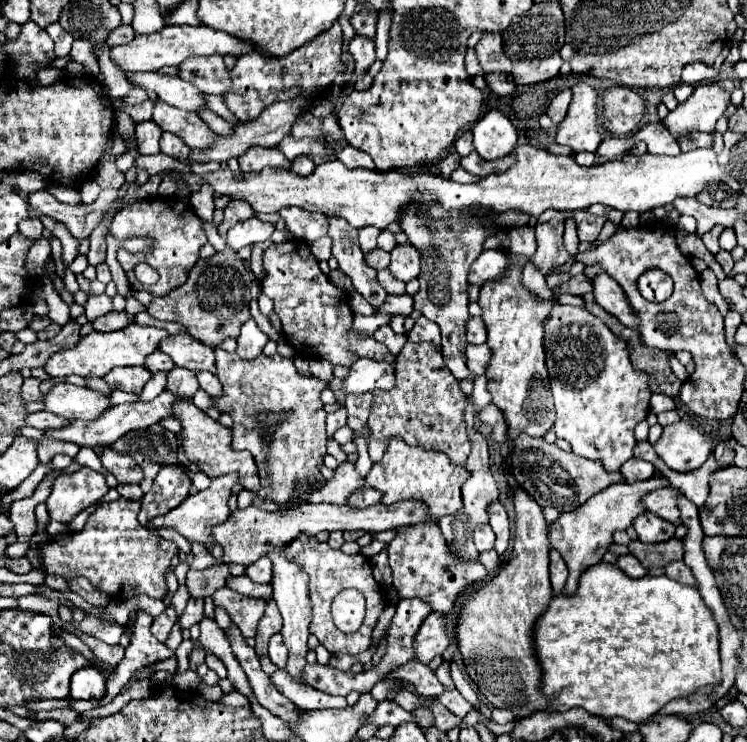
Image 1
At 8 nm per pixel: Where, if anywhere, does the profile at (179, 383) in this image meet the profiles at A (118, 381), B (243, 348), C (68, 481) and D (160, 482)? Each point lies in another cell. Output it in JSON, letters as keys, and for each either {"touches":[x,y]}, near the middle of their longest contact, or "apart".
{"A":"apart","B":"apart","C":"apart","D":"apart"}

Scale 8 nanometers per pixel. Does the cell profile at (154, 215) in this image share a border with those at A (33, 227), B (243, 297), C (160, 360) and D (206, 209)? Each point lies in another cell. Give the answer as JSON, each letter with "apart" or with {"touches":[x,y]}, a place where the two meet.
{"A":"apart","B":{"touches":[179,285]},"C":"apart","D":{"touches":[194,212]}}

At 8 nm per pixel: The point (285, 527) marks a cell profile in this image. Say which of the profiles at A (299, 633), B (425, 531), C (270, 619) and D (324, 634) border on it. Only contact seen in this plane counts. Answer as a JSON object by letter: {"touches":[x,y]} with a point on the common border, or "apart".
{"A":{"touches":[275,549]},"B":{"touches":[412,524]},"C":"apart","D":{"touches":[298,536]}}

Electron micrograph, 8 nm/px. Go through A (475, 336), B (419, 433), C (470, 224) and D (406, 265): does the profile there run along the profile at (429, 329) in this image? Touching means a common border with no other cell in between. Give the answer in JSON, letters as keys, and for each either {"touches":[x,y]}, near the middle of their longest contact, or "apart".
{"A":"apart","B":{"touches":[424,342]},"C":{"touches":[438,327]},"D":"apart"}

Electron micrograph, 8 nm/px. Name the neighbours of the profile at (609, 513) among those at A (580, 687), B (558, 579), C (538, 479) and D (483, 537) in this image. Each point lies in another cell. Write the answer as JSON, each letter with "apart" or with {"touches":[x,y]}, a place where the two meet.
{"A":{"touches":[579,579]},"B":{"touches":[565,564]},"C":{"touches":[591,497]},"D":"apart"}

